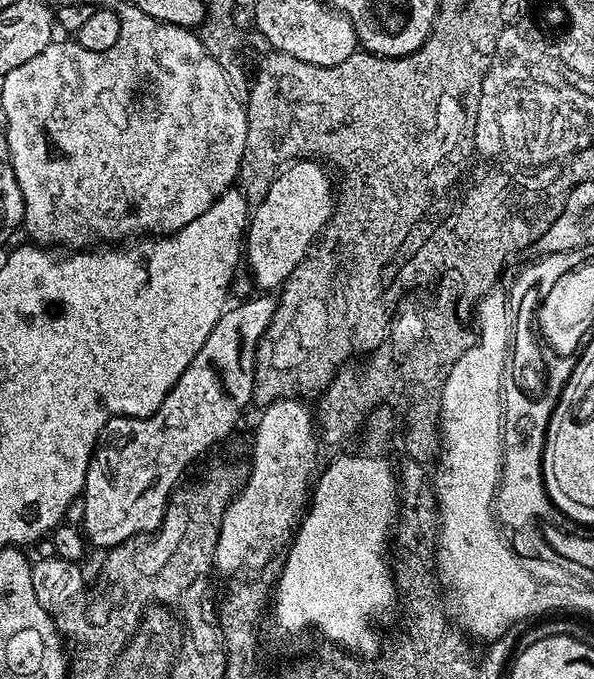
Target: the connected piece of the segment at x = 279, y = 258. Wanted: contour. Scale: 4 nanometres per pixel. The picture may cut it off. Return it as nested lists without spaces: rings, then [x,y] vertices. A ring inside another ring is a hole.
[[[311,158],[289,163],[272,181],[268,193],[251,209],[246,229],[246,268],[248,264],[253,282],[260,287],[257,289],[276,290],[283,286],[305,256],[309,255],[310,249],[332,219],[334,180],[324,173],[324,166]]]

